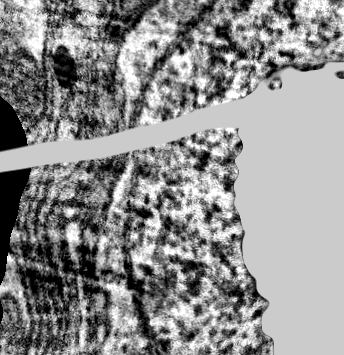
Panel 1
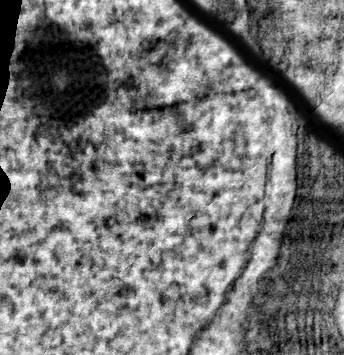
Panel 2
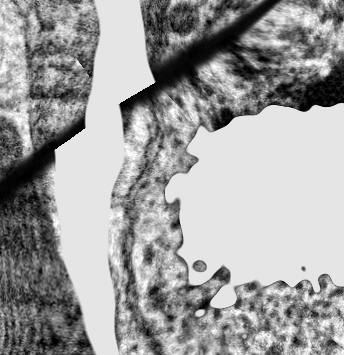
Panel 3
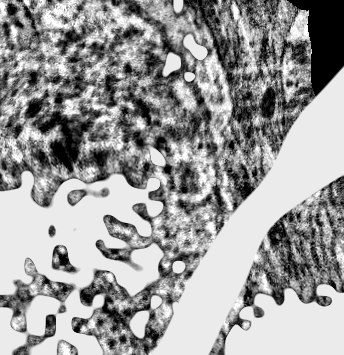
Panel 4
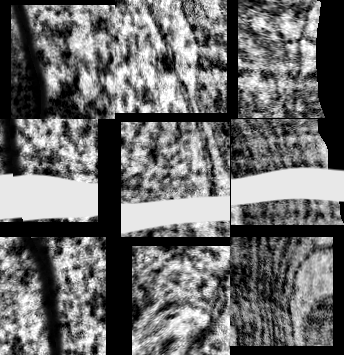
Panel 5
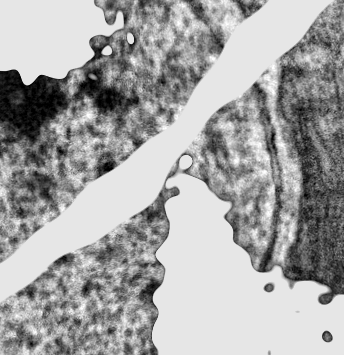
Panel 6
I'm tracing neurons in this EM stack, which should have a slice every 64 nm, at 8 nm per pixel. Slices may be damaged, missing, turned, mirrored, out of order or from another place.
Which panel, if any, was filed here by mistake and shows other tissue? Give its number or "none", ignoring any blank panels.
none

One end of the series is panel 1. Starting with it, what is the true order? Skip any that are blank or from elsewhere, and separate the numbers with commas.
1, 4, 5, 6, 2, 3

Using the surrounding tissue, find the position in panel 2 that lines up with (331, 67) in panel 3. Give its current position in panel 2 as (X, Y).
(100, 42)

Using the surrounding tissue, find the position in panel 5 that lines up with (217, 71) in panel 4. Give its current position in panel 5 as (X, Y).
(177, 9)

